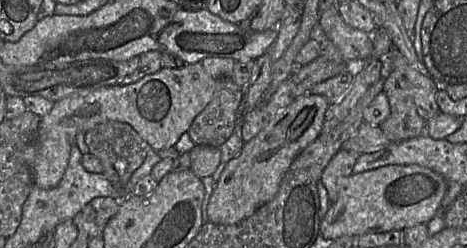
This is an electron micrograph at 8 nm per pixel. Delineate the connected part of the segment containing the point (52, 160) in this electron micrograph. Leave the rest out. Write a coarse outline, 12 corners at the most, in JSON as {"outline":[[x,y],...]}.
{"outline":[[201,62],[55,102],[41,117],[34,185],[54,188],[77,134],[129,124],[174,147],[212,101]]}

